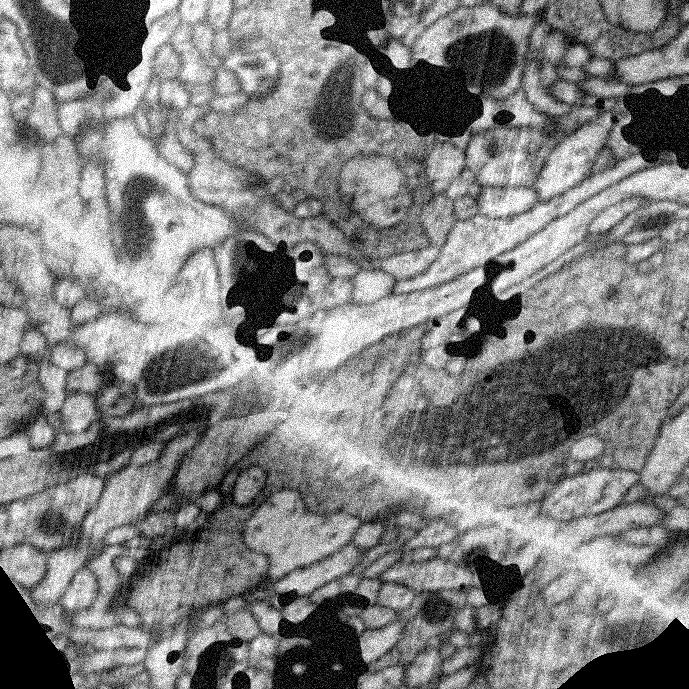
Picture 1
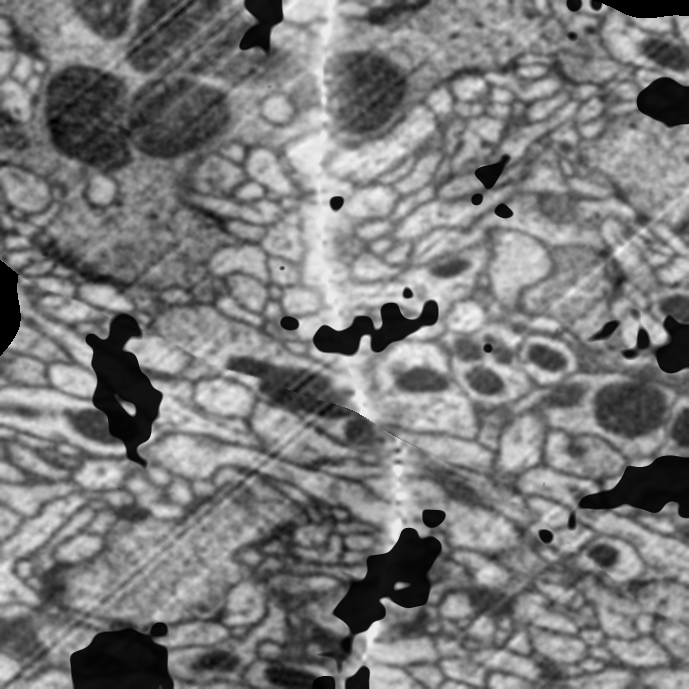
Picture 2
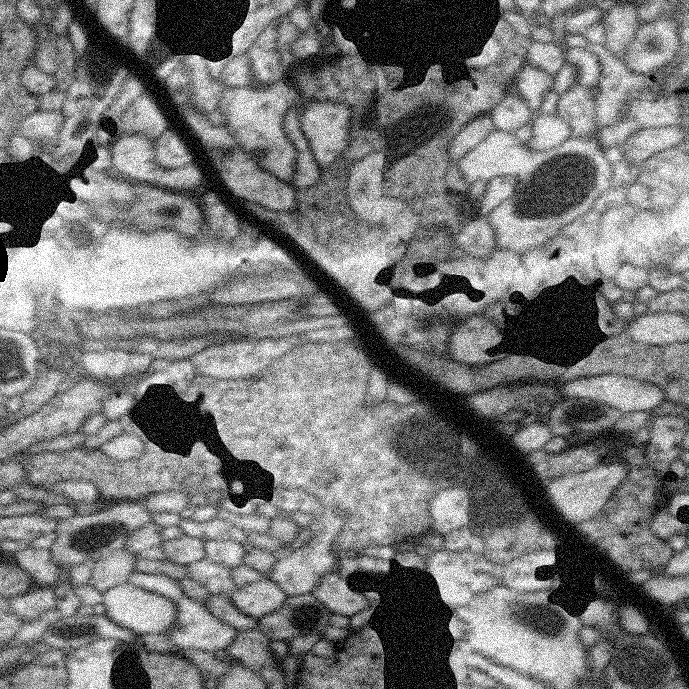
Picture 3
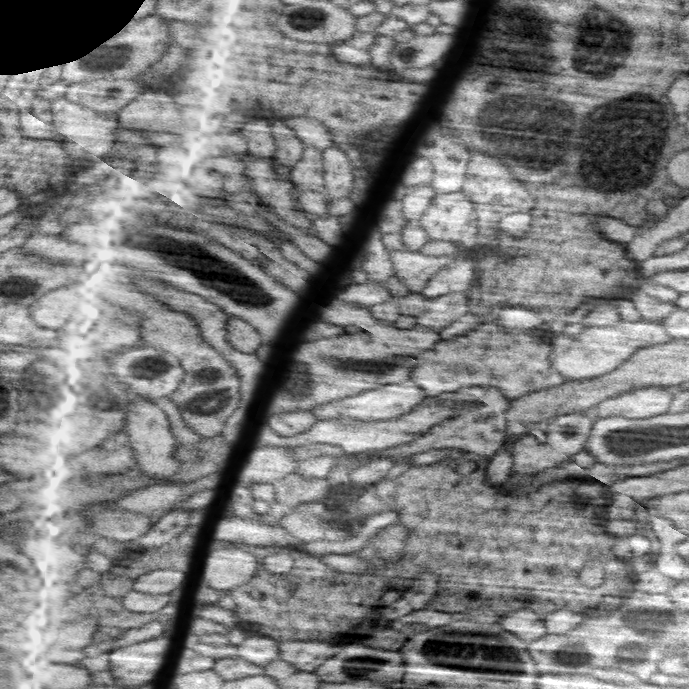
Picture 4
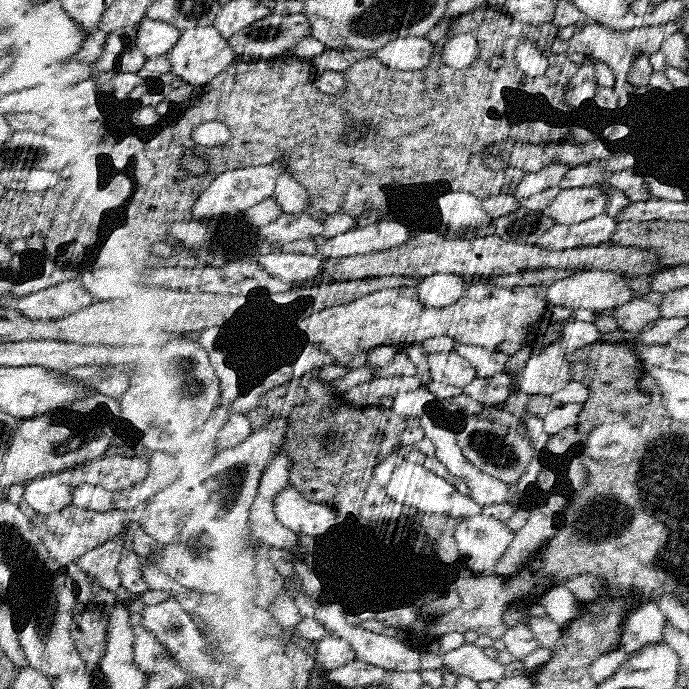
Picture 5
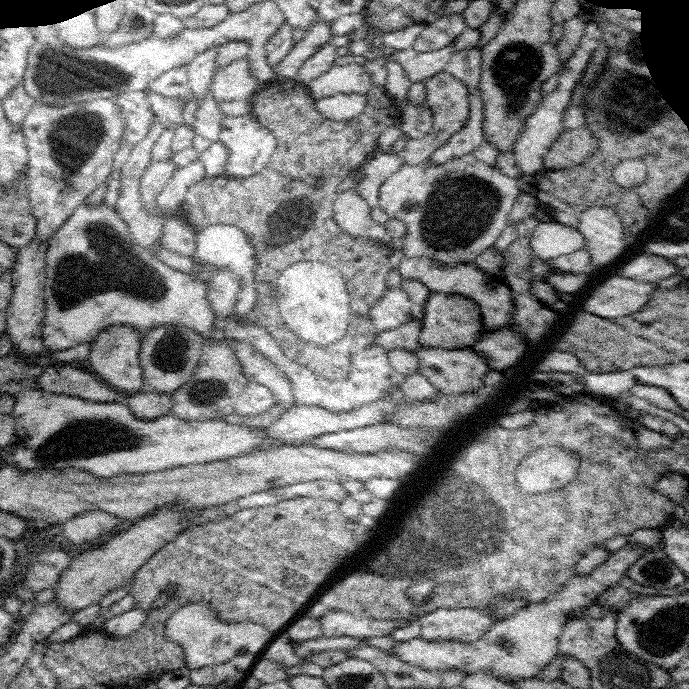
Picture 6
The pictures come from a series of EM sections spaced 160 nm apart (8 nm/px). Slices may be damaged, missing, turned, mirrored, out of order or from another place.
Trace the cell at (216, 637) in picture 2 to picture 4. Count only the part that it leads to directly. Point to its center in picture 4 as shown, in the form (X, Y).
(529, 628)

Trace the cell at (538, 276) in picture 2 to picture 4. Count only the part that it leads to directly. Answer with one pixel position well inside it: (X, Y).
(208, 394)

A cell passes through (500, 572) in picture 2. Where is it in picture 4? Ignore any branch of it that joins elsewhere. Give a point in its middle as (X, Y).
(254, 534)

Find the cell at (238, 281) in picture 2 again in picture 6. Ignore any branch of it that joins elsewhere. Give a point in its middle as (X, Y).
(446, 321)

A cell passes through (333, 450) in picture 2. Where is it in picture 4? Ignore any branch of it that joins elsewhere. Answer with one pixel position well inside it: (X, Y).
(386, 403)

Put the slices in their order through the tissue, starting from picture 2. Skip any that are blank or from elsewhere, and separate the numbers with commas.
2, 4, 5, 3, 6, 1

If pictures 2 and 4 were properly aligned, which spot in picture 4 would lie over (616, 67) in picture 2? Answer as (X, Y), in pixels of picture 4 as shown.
(129, 81)

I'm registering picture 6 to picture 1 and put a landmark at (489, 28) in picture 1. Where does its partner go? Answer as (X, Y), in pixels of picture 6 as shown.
(470, 180)

